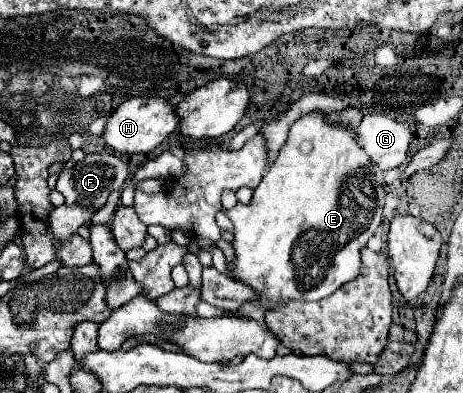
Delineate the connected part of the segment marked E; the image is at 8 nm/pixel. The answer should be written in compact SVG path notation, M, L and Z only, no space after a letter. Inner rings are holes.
M310 113L310 115L304 115L300 121L296 121L290 127L288 139L282 145L282 149L278 153L278 159L264 173L264 179L254 189L252 201L248 205L238 203L232 209L224 209L224 213L228 215L228 219L234 225L234 241L230 243L234 247L234 259L228 263L228 269L232 271L232 277L236 281L246 283L248 287L254 287L254 291L258 291L256 303L260 307L264 307L268 301L272 301L272 303L288 303L290 299L296 299L296 301L320 301L320 299L332 295L338 287L342 287L344 283L348 283L350 279L354 279L358 275L358 269L360 269L360 249L366 247L368 239L376 233L376 229L378 229L378 225L382 221L382 209L384 209L384 201L382 199L386 195L386 185L382 181L382 171L372 167L368 155L356 145L356 133L354 131L350 131L350 129L346 129L342 125L328 125L324 121L324 115L326 113ZM294 253L298 253L298 259L296 259L298 263L292 259Z

